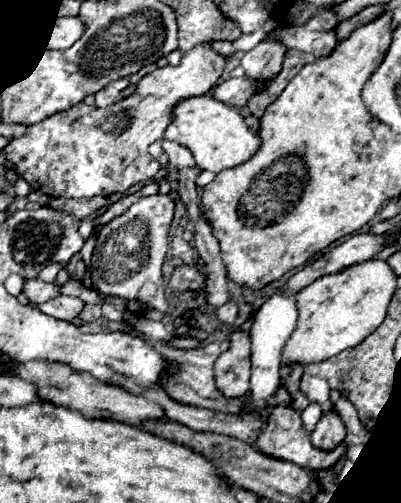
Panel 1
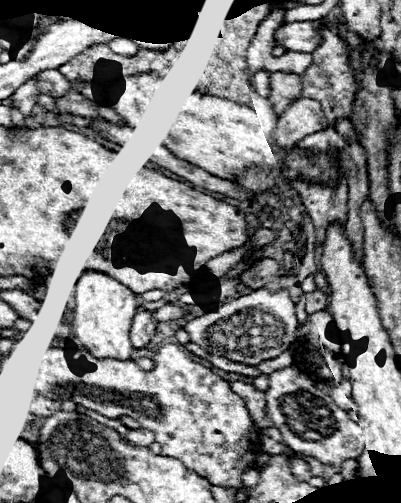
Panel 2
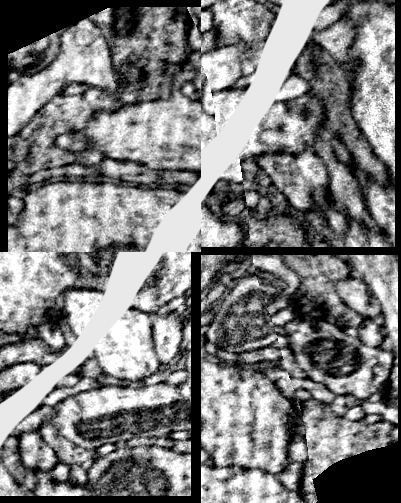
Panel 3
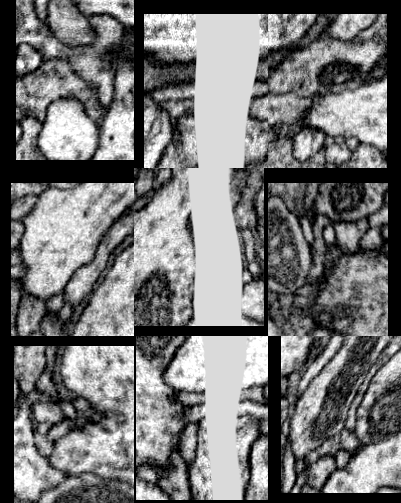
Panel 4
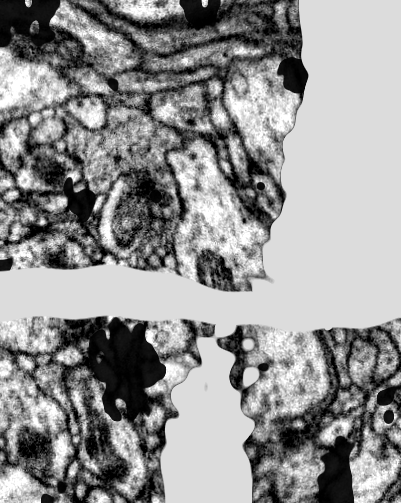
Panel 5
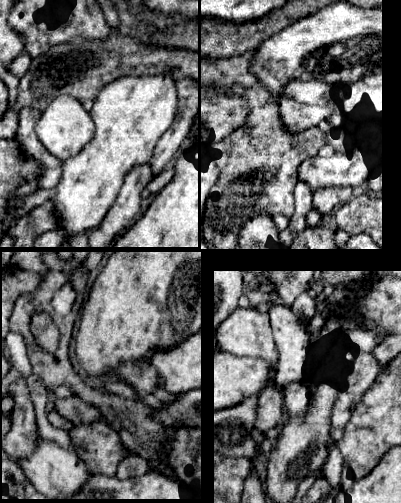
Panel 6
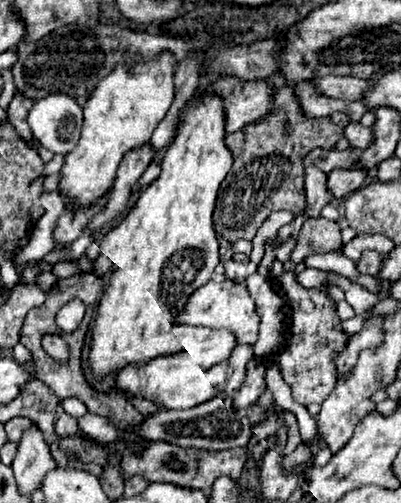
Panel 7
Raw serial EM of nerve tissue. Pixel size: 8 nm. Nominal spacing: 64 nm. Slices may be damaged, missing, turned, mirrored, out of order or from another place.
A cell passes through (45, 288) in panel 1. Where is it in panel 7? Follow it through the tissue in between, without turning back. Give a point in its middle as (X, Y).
(360, 137)

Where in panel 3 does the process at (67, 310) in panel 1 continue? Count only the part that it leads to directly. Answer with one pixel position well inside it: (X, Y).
(355, 293)

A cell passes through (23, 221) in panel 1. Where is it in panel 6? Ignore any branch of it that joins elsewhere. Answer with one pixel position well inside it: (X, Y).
(343, 170)

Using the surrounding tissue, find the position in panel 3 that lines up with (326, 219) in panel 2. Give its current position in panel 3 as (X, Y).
(294, 173)

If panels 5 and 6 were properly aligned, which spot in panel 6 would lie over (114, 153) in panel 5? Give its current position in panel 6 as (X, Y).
(266, 168)

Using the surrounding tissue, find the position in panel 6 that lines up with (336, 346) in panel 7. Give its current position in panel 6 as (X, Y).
(359, 376)

